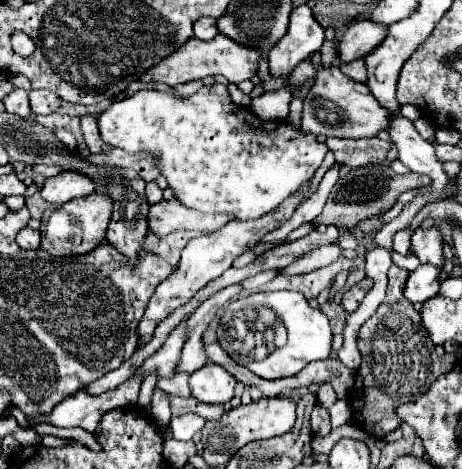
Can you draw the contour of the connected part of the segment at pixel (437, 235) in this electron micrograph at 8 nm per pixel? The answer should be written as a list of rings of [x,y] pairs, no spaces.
[[[431,227],[429,231],[415,231],[411,237],[411,251],[419,257],[421,263],[431,263],[435,267],[443,265],[443,247],[441,247],[441,231]]]

